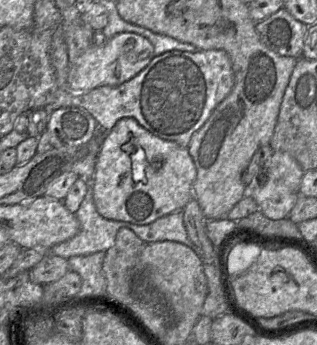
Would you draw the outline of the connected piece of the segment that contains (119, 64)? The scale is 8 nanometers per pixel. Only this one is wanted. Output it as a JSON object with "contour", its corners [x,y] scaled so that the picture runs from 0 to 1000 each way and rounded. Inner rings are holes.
{"contour":[[[385,93],[341,116],[303,104],[300,128],[224,186],[215,214],[215,252],[224,267],[268,270],[312,249],[372,249],[416,229],[486,168],[476,122],[429,96]]]}

